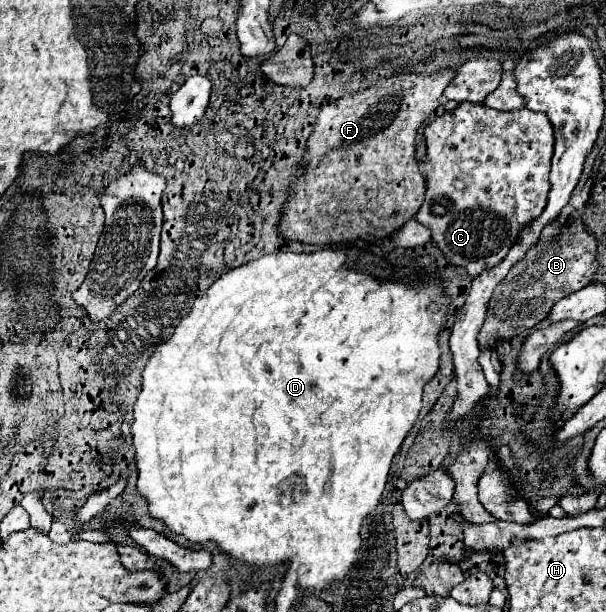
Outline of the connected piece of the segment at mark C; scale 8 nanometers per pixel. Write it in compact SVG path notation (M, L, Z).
M466 101L428 123L424 135L432 171L426 175L426 199L416 213L416 221L432 231L432 241L438 243L450 263L464 267L468 275L476 277L484 269L498 265L516 241L520 229L544 211L554 153L552 125L544 113L534 113L530 109L508 113L490 109L484 103Z

